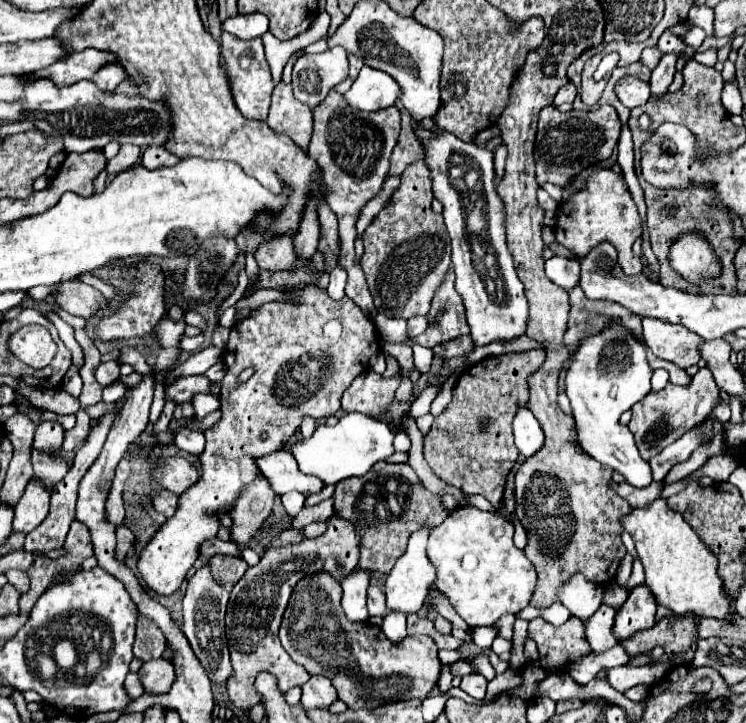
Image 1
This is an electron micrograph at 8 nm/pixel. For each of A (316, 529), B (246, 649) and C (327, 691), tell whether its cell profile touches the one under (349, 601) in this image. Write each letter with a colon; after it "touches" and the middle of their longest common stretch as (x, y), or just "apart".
A: apart
B: touches (346, 571)
C: apart

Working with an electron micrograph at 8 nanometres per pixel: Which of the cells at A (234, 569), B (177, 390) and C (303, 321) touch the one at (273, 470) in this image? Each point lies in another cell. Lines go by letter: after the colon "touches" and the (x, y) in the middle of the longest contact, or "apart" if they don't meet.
A: apart
B: apart
C: touches (265, 455)

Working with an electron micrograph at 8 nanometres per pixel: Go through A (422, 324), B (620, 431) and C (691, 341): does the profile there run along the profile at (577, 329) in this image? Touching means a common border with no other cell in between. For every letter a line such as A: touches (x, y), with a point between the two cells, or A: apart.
A: apart
B: touches (604, 326)
C: touches (642, 328)

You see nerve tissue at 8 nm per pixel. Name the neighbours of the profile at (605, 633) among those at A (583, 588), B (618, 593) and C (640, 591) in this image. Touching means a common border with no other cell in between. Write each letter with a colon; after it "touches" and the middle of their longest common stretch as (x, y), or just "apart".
A: touches (593, 613)
B: touches (611, 606)
C: touches (613, 627)

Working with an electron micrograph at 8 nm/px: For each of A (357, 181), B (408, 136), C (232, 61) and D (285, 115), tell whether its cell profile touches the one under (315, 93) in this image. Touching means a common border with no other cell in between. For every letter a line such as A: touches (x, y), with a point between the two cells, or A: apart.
A: touches (323, 99)
B: apart
C: apart
D: touches (296, 98)

